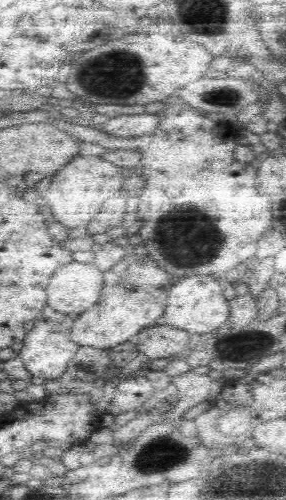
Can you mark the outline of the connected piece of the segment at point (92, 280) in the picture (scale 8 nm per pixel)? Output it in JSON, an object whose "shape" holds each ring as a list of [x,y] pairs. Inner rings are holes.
{"shape":[[[71,261],[57,269],[55,277],[51,277],[47,304],[51,305],[49,309],[59,309],[65,313],[83,313],[99,301],[101,291],[103,271],[87,263]]]}

